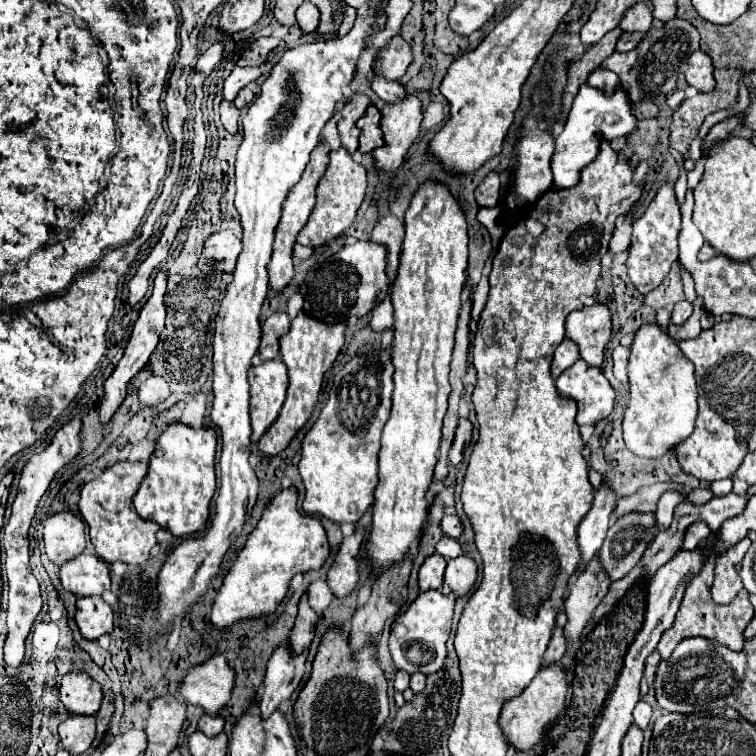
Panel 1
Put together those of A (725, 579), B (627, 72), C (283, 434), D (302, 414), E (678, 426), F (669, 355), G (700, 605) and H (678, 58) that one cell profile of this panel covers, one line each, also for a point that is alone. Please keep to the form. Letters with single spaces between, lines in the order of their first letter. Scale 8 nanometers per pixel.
A
B H
C D
E F
G

